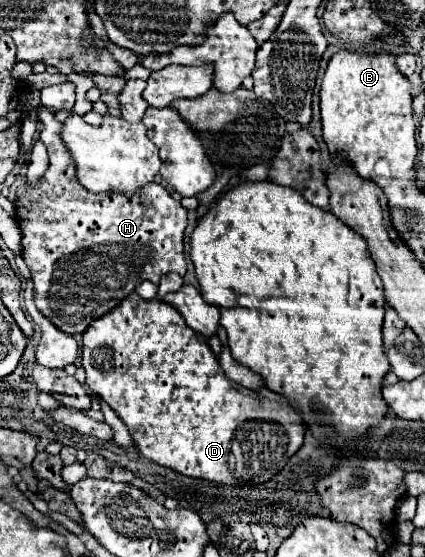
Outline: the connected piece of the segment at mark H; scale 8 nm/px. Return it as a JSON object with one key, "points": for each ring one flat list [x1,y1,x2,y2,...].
{"points":[[46,108,38,110,38,118,44,122,44,130,40,132,40,140,44,142,46,150,48,150,48,170,44,172,44,176,40,178,40,182,36,182,34,186,28,184,20,184,16,190,16,218,18,218,18,226,22,230,22,258,28,264,30,272,32,272,32,280,34,280,34,302,36,308,54,324,60,326,60,330,64,330,66,334,82,334,94,320,98,320,100,316,108,314,112,308,116,308,124,298,128,298,134,288,138,286,140,280,150,280,152,284,158,284,158,280,168,274,168,272,176,272,180,276,186,274,186,258,184,258,184,230,188,226,188,218,186,218,186,210,180,206,180,202,176,202,168,190,164,186,160,186,158,182,150,182,148,186,142,186,140,190,136,190,134,194,92,194,88,190,84,190,84,186,80,186,80,182,76,182,76,172,72,170,72,160,68,158,68,150,64,150,64,142,60,142,60,126,62,122,58,122,54,118,52,112,48,112]]}

